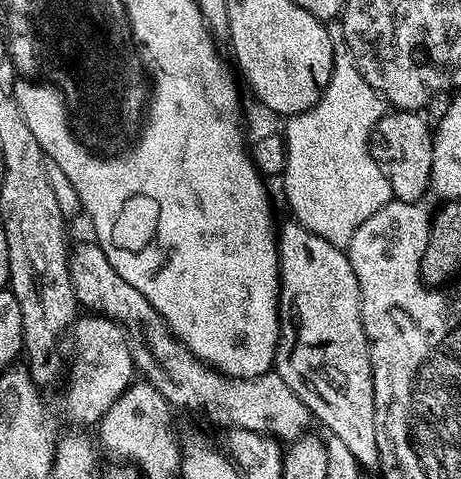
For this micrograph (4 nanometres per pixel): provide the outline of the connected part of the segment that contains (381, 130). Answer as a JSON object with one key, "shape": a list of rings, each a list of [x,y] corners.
{"shape":[[[389,111],[372,129],[369,150],[372,159],[378,163],[389,180],[395,201],[414,203],[421,201],[424,194],[427,195],[433,170],[432,135],[431,125],[417,111]]]}

